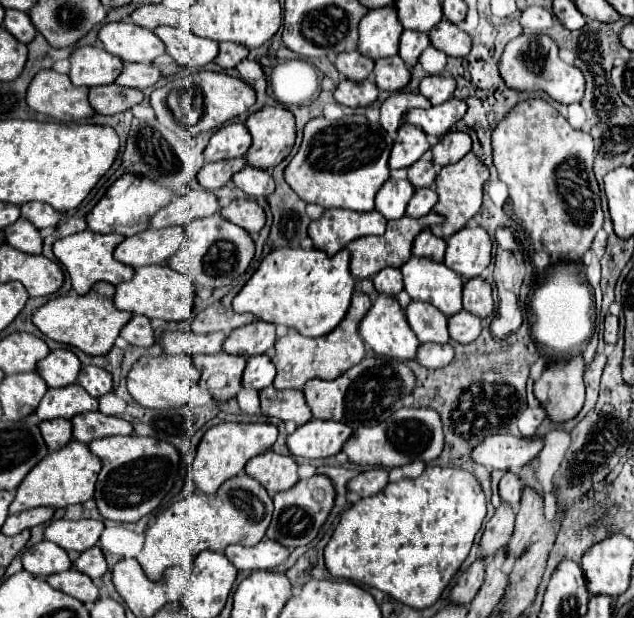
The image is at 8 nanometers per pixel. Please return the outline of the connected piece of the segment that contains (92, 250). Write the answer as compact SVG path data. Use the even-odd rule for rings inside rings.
M89 229L55 241L53 253L63 263L63 267L67 269L67 273L71 277L71 285L77 291L77 295L85 295L99 281L107 281L111 285L119 285L119 283L129 281L133 277L133 269L129 265L119 263L113 257L113 249L121 241L123 241L121 235L99 235L99 233L93 233Z

